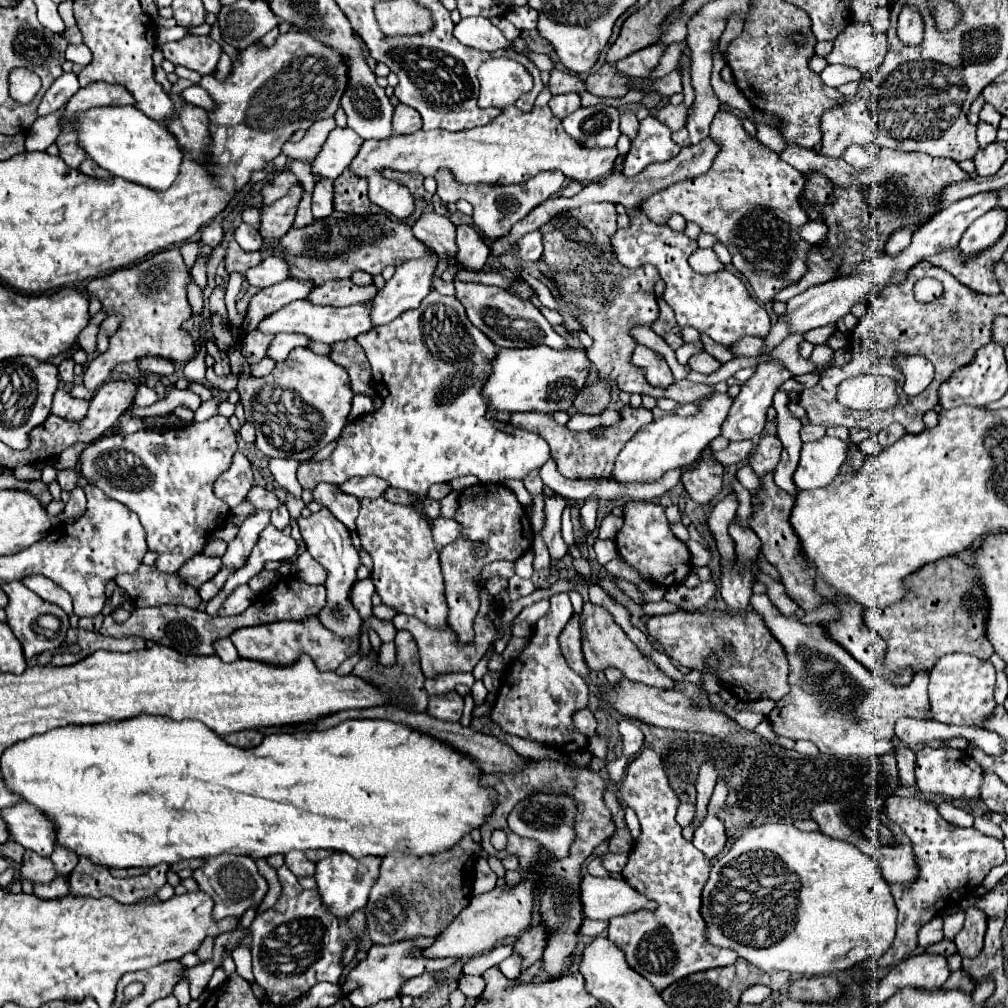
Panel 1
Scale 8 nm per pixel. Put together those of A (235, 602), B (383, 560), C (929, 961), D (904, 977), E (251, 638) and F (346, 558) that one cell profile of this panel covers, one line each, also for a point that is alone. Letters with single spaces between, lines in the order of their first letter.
A
B
C D
E
F

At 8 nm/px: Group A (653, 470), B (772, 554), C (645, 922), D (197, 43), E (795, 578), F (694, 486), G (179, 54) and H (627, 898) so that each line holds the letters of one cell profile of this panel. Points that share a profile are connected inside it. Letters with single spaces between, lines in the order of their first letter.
A
B E
C
D G
F
H

